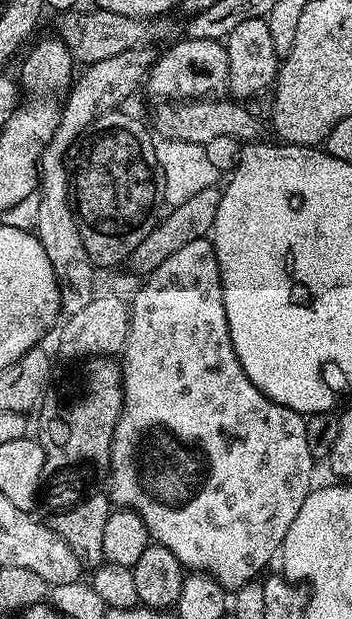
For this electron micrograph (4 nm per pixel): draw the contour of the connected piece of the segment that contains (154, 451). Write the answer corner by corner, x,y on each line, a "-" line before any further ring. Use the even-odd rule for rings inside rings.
210,237
197,238
182,245
159,268
146,275
144,282
147,283
136,292
135,299
130,299
131,323
127,344
121,351
123,411
117,420
111,441
109,497
116,507
135,510
137,516
145,520
145,528
151,533
152,539
158,545
169,548
169,552
173,552
173,556
177,556
177,560
188,571
209,574
228,591
233,592
238,586
258,579
264,573
262,570
274,558
276,561
285,540
285,532
289,532
289,524
293,524
297,512
301,512
301,504
305,504
313,489
311,473
314,472
317,462
309,452
309,440
305,440
307,418
265,396
251,383
249,376
245,376
245,368
241,368
241,360
237,360
237,352
229,336
215,243

